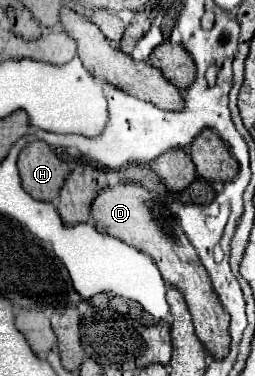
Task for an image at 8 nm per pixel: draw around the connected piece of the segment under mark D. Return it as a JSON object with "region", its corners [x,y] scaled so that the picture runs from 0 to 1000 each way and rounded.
{"region":[[[471,484],[439,500],[400,505],[369,543],[361,543],[361,574],[353,596],[431,628],[471,633],[478,644],[549,660],[565,676],[580,676],[604,702],[620,707],[635,739],[690,771],[706,771],[729,793],[729,809],[745,819],[745,835],[761,846],[761,878],[800,926],[824,936],[831,952],[863,957],[894,947],[902,931],[902,888],[894,862],[902,840],[871,819],[847,777],[824,761],[824,734],[800,707],[784,707],[784,686],[769,686],[769,665],[753,665],[753,649],[737,644],[729,622],[714,617],[698,585],[682,580],[659,532],[620,521],[612,511],[588,511],[541,489]]]}

